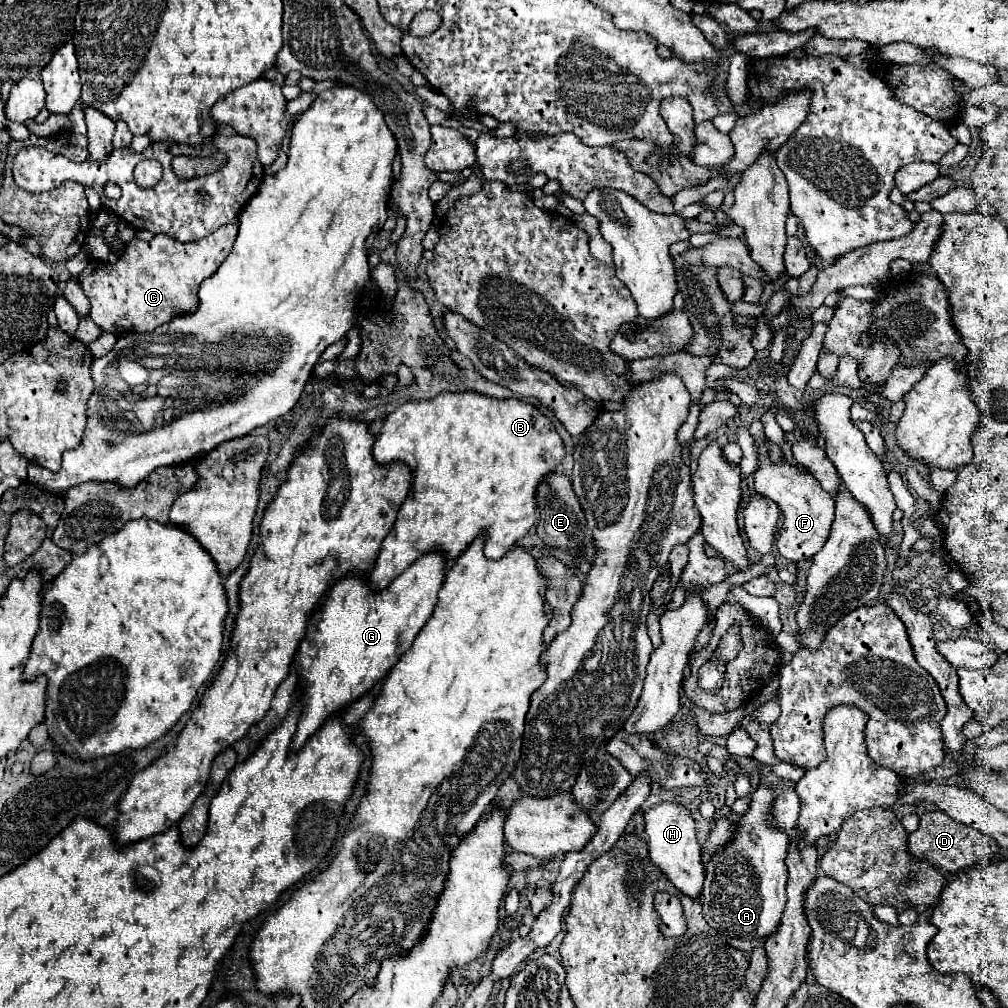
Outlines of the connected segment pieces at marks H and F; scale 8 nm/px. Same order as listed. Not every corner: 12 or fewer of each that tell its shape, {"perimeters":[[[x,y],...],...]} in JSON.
{"perimeters":[[[684,805],[644,811],[650,861],[682,893],[704,883],[696,823]],[[754,443],[756,493],[784,519],[776,549],[794,563],[828,539],[834,497]]]}

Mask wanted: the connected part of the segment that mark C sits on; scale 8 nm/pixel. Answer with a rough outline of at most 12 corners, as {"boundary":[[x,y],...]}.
{"boundary":[[238,225],[134,237],[78,277],[102,331],[194,313]]}

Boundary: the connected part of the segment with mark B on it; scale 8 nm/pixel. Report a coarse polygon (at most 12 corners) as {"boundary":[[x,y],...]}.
{"boundary":[[442,393],[390,413],[372,455],[414,475],[368,575],[502,559],[560,465],[520,399]]}

